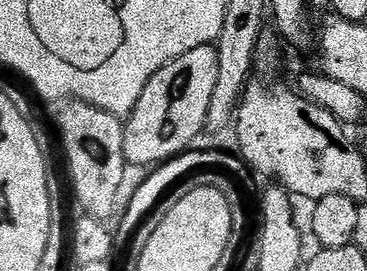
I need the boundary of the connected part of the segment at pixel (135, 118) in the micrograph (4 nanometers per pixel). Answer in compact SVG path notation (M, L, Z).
M210 44L198 46L198 50L190 50L190 54L182 54L182 58L172 60L162 70L158 70L158 74L154 74L154 78L150 78L150 82L146 82L146 90L142 90L142 98L138 98L138 106L134 106L134 110L124 120L124 159L129 164L137 164L138 166L159 166L166 160L171 160L173 156L179 156L180 153L189 151L193 147L192 144L200 136L200 131L205 131L208 123L208 111L210 110L210 98L214 98L214 90L218 86L218 54L215 47Z

